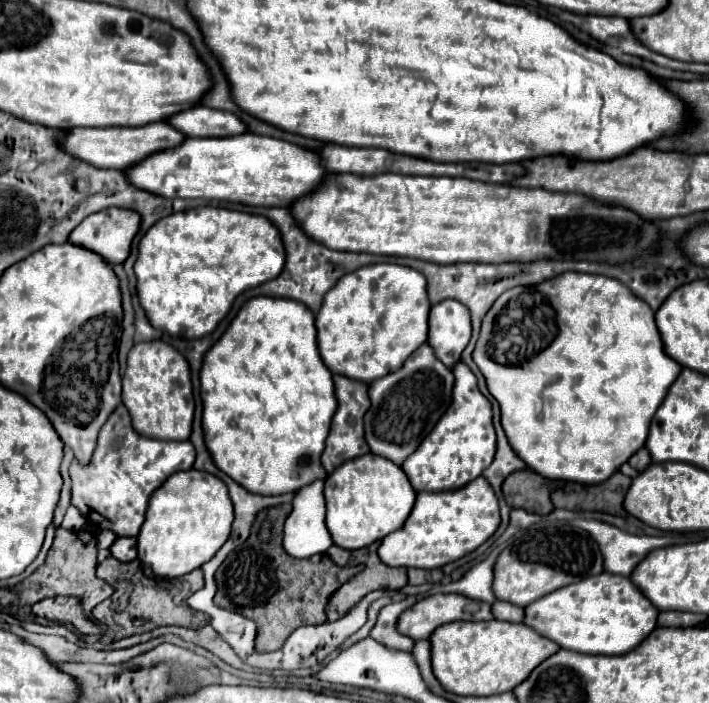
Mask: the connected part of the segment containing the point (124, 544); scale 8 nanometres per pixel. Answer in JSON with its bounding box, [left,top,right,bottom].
[109,537,137,561]

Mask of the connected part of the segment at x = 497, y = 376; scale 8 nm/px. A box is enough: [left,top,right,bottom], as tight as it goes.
[473,271,681,485]

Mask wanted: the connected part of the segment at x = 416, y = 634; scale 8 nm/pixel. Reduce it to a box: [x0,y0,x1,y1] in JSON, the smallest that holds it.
[397,595,491,639]

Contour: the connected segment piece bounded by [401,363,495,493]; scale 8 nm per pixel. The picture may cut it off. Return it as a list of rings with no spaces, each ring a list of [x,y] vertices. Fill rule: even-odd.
[[[457,363],[453,367],[455,385],[449,409],[441,421],[433,427],[433,433],[421,441],[419,449],[403,461],[403,471],[409,477],[413,489],[419,491],[451,491],[461,489],[475,477],[479,477],[493,461],[495,455],[495,429],[491,423],[491,403],[479,393],[477,379],[467,365]]]

